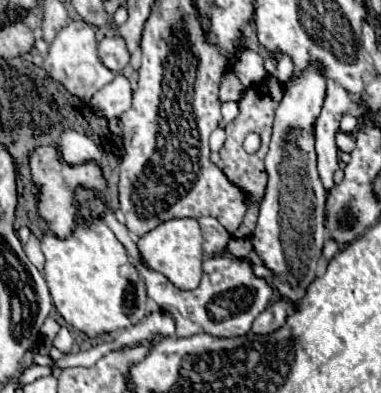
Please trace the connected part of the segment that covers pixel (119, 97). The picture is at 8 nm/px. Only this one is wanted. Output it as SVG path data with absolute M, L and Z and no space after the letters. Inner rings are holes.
M115 75L115 79L103 89L99 89L91 99L91 109L105 119L119 117L129 107L131 107L131 85L129 79L123 75Z

